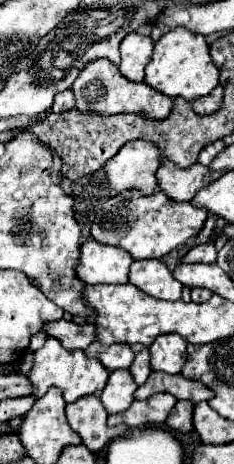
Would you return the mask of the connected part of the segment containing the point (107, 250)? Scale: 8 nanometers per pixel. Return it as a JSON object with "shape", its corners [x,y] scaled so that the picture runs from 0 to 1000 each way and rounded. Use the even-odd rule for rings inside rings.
{"shape":[[[415,519],[346,528],[346,554],[329,571],[329,597],[372,614],[551,610],[551,575],[568,554],[517,532],[449,532]]]}

